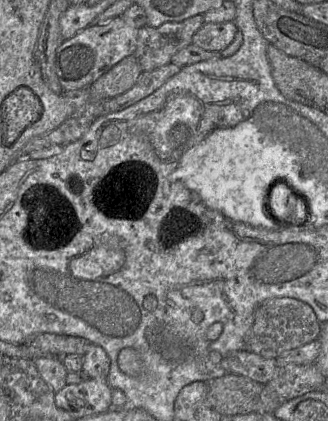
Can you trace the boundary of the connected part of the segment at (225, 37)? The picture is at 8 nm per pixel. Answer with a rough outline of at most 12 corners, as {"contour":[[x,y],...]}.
{"contour":[[234,21],[204,23],[192,44],[222,51],[234,40]]}

